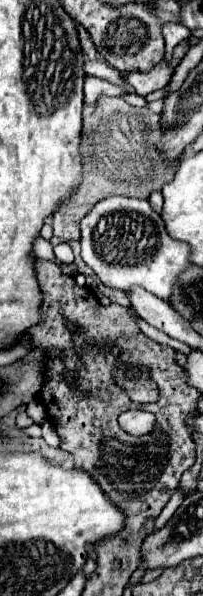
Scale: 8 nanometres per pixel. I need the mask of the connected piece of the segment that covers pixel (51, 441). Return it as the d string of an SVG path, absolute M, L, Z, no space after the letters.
M45 422L45 424L41 426L41 430L43 430L43 440L45 440L51 448L59 448L59 436L57 436L57 432L55 432L53 424Z

